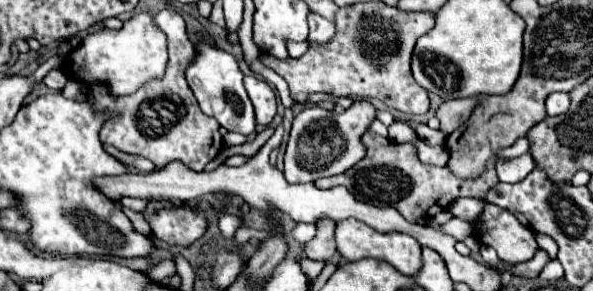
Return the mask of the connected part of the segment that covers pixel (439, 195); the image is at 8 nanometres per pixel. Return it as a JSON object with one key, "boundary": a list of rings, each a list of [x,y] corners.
{"boundary":[[[366,132],[362,136],[362,144],[366,146],[366,156],[356,166],[338,176],[318,178],[314,184],[318,188],[332,188],[342,184],[362,202],[370,202],[374,206],[394,206],[408,222],[418,222],[420,218],[432,218],[434,214],[446,210],[448,204],[458,196],[484,198],[486,192],[498,184],[494,168],[488,168],[476,180],[458,180],[456,176],[452,176],[448,168],[422,164],[412,144],[396,144],[372,132]]]}

